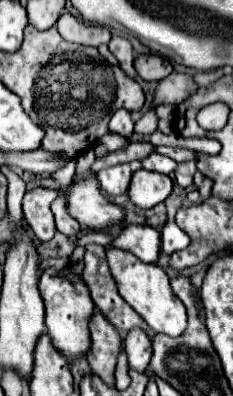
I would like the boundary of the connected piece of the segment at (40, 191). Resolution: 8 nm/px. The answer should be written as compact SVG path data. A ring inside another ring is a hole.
M34 188L28 190L24 196L24 204L22 204L24 220L28 222L30 230L40 242L48 242L56 234L52 210L50 210L50 204L54 202L56 196L58 192L48 188Z

